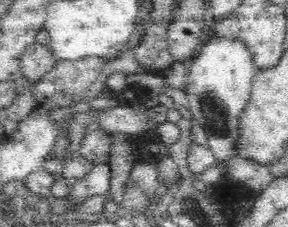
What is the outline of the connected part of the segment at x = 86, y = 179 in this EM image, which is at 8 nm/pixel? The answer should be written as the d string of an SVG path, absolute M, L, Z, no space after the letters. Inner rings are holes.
M108 164L92 167L82 179L64 178L64 181L69 189L68 195L65 196L68 203L84 205L88 199L92 199L96 195L110 198L112 177L110 176L110 166Z

